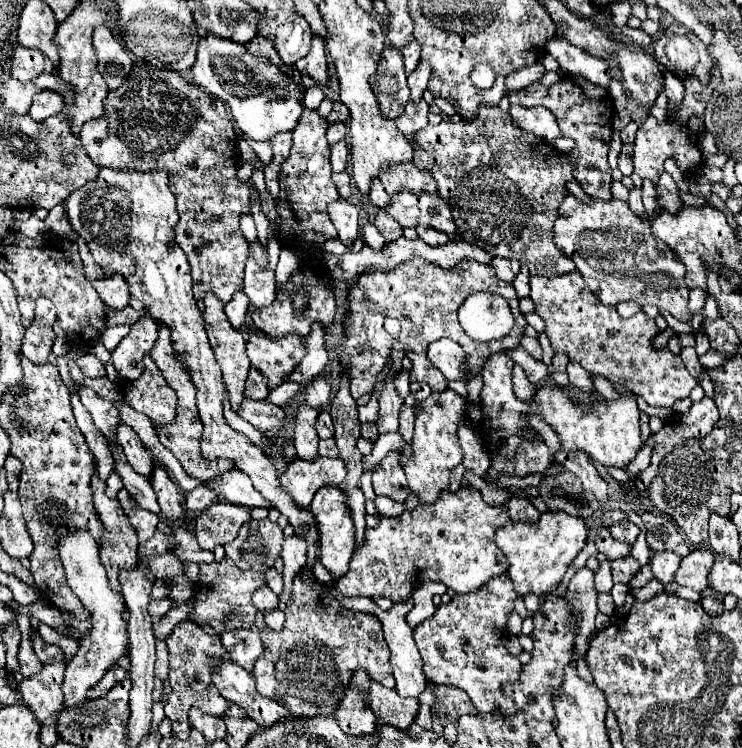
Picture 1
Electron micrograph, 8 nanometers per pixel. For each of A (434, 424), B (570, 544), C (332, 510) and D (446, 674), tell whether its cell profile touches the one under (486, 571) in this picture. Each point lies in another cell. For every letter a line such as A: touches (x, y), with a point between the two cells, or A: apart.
A: touches (435, 500)
B: touches (498, 546)
C: touches (348, 564)
D: touches (483, 584)

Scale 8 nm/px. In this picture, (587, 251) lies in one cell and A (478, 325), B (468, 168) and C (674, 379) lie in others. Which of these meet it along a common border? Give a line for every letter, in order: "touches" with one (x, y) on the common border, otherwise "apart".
A: apart
B: touches (554, 235)
C: touches (593, 291)

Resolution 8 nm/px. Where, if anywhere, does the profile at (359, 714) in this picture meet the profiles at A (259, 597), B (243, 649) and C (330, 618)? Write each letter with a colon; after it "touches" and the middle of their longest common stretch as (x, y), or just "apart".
A: apart
B: apart
C: touches (349, 682)

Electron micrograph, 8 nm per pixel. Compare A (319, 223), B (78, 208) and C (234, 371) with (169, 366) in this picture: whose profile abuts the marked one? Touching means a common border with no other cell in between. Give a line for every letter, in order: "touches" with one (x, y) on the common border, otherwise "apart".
A: apart
B: touches (196, 399)
C: apart

